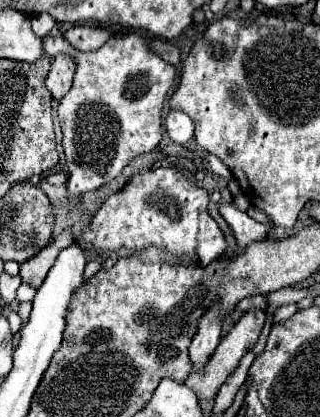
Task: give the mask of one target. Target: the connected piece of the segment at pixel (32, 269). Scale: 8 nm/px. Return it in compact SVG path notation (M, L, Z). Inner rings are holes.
M63 231L53 243L49 243L49 245L47 245L45 249L41 249L33 259L29 259L29 261L25 261L25 263L21 265L21 271L19 271L21 279L23 279L25 283L33 285L33 287L39 287L39 285L45 281L45 277L47 277L51 265L55 263L55 257L59 255L59 251L61 251L63 247L71 245L71 241L73 241L73 233L71 233L71 231Z

